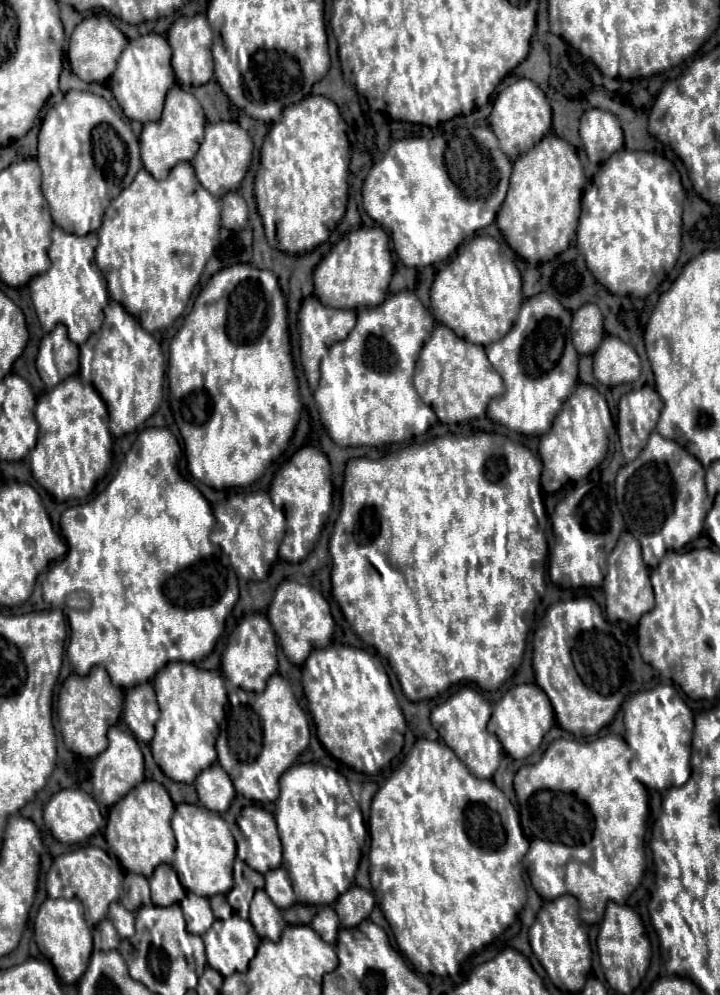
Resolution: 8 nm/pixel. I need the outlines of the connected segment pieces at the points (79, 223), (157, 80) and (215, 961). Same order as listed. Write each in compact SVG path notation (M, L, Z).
M68 91L64 99L46 113L38 133L36 161L42 169L42 193L50 205L54 223L74 235L88 235L90 231L96 231L102 225L102 217L110 201L132 183L142 167L138 137L132 133L130 125L122 121L104 97L88 91Z
M148 33L138 37L130 41L128 47L122 51L118 59L118 67L108 79L108 87L128 119L140 123L160 119L164 97L168 89L174 85L174 71L170 59L172 59L172 49L168 47L166 37L158 33Z
M236 913L228 921L216 921L202 939L206 945L208 965L224 977L246 973L260 943L252 923L240 919Z

